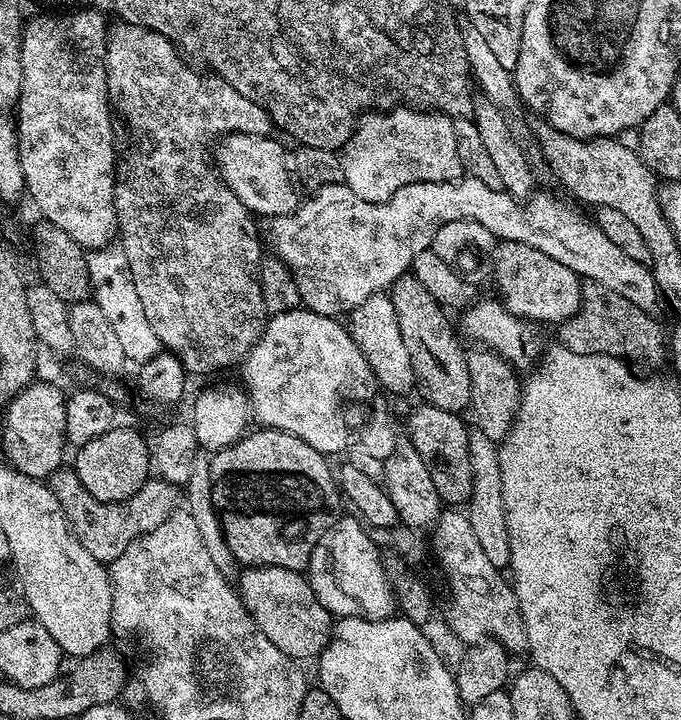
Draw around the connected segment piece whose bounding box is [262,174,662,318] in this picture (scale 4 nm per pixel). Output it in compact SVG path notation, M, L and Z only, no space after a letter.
M467 174L461 176L458 180L447 180L446 182L414 182L410 186L402 186L389 200L381 204L366 202L366 198L358 198L358 194L354 194L354 190L350 190L347 184L343 182L326 185L310 196L312 197L310 197L309 200L307 197L307 199L301 203L300 207L294 209L290 214L271 217L271 219L267 221L268 229L266 229L265 232L263 229L262 236L266 241L267 247L269 244L269 246L272 247L269 249L271 249L274 255L286 265L290 270L290 274L294 274L294 282L298 282L298 294L300 295L301 305L305 308L309 308L314 314L340 318L345 314L351 314L366 298L378 292L391 289L392 285L396 283L397 278L405 275L405 273L411 269L412 259L418 254L422 254L422 250L432 247L434 234L438 234L438 230L442 230L442 226L446 226L446 222L462 222L463 220L473 220L474 222L478 222L478 226L486 226L486 230L490 230L490 234L497 241L509 240L510 242L526 242L526 246L542 250L542 254L550 254L550 258L554 258L554 262L562 262L562 266L570 266L570 270L574 270L577 276L584 280L593 280L602 286L606 286L606 290L610 290L614 294L622 294L622 298L628 299L629 302L634 302L634 306L638 306L638 310L655 313L657 311L656 307L662 304L660 290L656 286L656 280L652 276L652 270L649 265L634 262L634 258L622 254L622 250L618 250L618 246L614 246L614 242L610 242L610 238L606 238L606 234L602 234L602 230L598 230L595 223L588 221L587 224L574 209L567 208L562 201L555 200L552 196L539 196L539 194L536 194L527 202L521 202L515 200L509 192L503 191L500 188L486 186L486 182L478 182L478 178Z

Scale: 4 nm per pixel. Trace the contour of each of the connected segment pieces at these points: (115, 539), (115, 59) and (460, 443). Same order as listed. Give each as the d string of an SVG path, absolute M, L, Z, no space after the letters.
M61 470L51 477L52 493L58 498L62 510L72 527L72 533L82 542L94 558L98 558L105 566L110 566L114 558L118 558L130 546L130 542L137 540L142 534L160 526L172 512L177 511L177 485L168 484L159 478L149 478L129 500L121 504L107 504L98 502L82 482L78 482L78 474L74 470Z
M116 22L109 27L108 45L106 46L106 70L108 71L108 98L117 113L124 115L124 120L129 124L129 129L135 133L140 128L144 128L144 132L148 132L148 124L152 124L152 132L156 132L156 136L176 136L176 144L180 144L180 148L184 148L184 152L188 152L188 148L196 148L196 140L200 140L200 136L204 136L204 132L213 132L217 137L223 138L229 136L231 132L241 132L242 134L250 134L251 136L267 136L273 131L274 125L268 111L262 106L258 106L258 102L250 102L250 98L242 98L242 94L238 94L238 90L234 90L234 86L230 86L230 82L226 82L221 76L215 74L209 75L209 80L203 80L194 69L193 65L185 60L175 44L171 40L167 40L162 34L158 34L149 28L142 26L134 26L123 22Z
M421 403L420 408L412 412L408 420L406 436L411 440L415 450L422 456L426 469L430 472L430 479L434 481L434 490L438 490L441 501L448 506L467 505L472 493L472 467L470 466L470 442L468 441L469 425L464 425L464 416L450 410L438 410L438 406Z

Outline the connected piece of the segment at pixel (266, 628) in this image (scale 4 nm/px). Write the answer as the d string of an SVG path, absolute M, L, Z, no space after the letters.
M278 566L245 567L241 572L244 573L238 583L240 598L262 634L266 634L266 638L270 638L270 642L292 660L305 662L311 656L312 659L319 657L332 637L334 617L322 602L318 602L314 590L308 585L307 575Z

